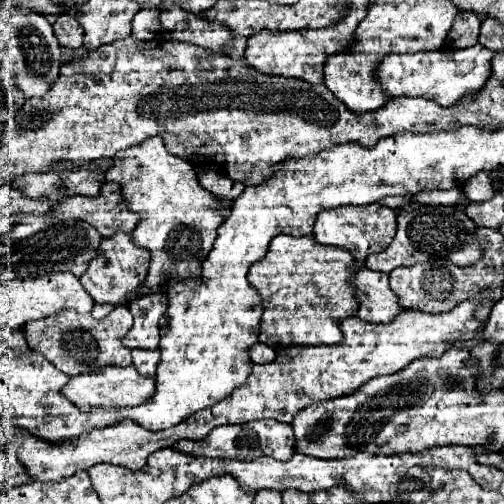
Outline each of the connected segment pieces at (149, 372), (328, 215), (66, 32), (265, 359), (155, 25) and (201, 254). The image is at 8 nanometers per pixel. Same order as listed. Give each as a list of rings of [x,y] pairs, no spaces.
[[[132,349],[132,363],[144,377],[154,377],[156,367],[160,361],[160,351],[144,351],[144,349]]]
[[[378,203],[360,205],[360,207],[344,205],[336,209],[326,209],[318,215],[314,225],[314,237],[318,243],[350,251],[356,265],[364,265],[368,255],[384,251],[392,243],[394,235],[396,235],[396,213]]]
[[[60,15],[54,23],[54,35],[58,39],[58,43],[62,47],[68,49],[78,49],[82,47],[82,39],[84,39],[84,29],[80,27],[80,23],[70,17],[70,15]]]
[[[254,343],[254,347],[252,347],[252,361],[254,363],[270,363],[274,357],[276,357],[274,349],[266,347],[264,343]]]
[[[142,9],[132,21],[132,35],[136,39],[154,39],[162,29],[158,21],[160,9]]]
[[[152,137],[138,147],[118,151],[114,155],[112,167],[106,171],[106,181],[118,181],[122,185],[122,193],[124,193],[128,207],[134,213],[140,213],[144,217],[144,221],[138,223],[138,227],[134,229],[132,235],[134,235],[134,243],[138,247],[144,247],[150,251],[152,261],[150,261],[148,277],[140,285],[138,295],[166,293],[170,283],[184,281],[184,279],[198,279],[202,261],[210,253],[214,239],[216,239],[216,229],[222,225],[224,217],[220,215],[220,199],[216,199],[210,191],[200,187],[192,165],[186,159],[180,159],[180,157],[168,153],[164,149],[164,143],[160,137]]]

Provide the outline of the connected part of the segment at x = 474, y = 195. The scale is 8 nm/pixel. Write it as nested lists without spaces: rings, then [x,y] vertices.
[[[480,171],[476,177],[468,179],[462,189],[470,201],[486,201],[496,193],[496,189],[492,187],[492,179],[490,179],[488,171]]]

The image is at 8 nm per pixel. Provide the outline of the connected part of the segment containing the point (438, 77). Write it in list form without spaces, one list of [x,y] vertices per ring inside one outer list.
[[[474,45],[468,49],[440,49],[440,51],[424,51],[412,55],[388,55],[378,63],[378,83],[388,97],[426,97],[436,101],[442,107],[454,105],[466,93],[476,93],[484,87],[490,75],[490,61],[494,53],[486,47]]]

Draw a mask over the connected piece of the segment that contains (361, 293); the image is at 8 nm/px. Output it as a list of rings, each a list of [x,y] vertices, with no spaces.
[[[362,267],[352,275],[352,287],[358,301],[356,317],[368,323],[390,323],[402,311],[398,297],[388,285],[388,275],[384,273]]]

